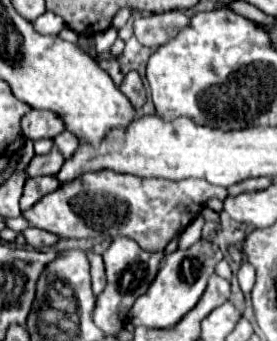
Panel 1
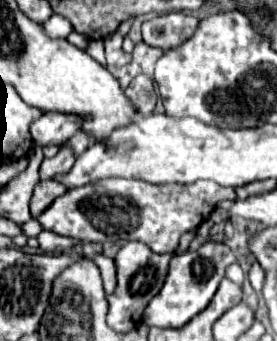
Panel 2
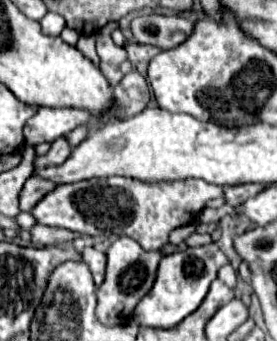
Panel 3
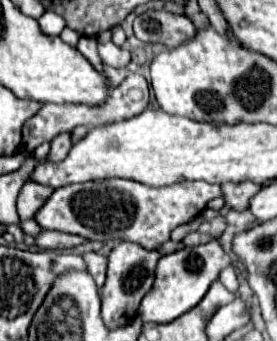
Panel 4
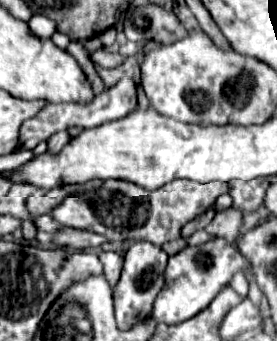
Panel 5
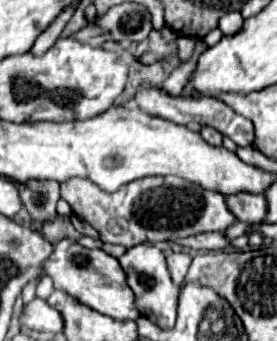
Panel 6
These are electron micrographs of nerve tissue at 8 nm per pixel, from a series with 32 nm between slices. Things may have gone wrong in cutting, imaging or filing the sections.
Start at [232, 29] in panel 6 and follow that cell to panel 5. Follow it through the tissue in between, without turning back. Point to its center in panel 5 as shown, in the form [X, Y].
[41, 26]

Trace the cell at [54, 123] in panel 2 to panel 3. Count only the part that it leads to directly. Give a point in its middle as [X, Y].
[46, 126]

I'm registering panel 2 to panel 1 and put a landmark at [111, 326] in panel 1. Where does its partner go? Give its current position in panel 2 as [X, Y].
[122, 329]

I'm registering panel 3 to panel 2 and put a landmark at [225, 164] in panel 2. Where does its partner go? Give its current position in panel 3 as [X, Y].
[216, 163]

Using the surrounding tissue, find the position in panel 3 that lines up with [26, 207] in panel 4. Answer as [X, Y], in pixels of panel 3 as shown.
[26, 203]

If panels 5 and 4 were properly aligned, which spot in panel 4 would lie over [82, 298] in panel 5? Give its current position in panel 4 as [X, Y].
[71, 298]

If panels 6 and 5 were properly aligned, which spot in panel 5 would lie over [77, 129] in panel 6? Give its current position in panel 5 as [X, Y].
[189, 132]

